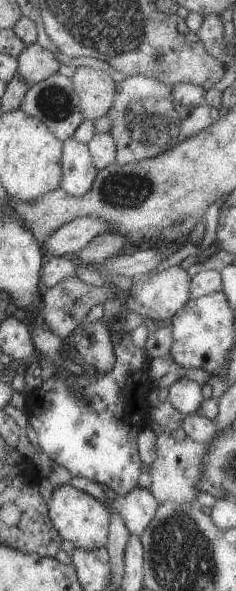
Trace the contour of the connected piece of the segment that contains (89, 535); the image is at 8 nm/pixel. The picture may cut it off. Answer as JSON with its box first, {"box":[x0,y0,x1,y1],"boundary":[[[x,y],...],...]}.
{"box":[47,484,110,551],"boundary":[[[67,484],[55,489],[47,504],[50,520],[61,539],[69,540],[76,548],[87,551],[107,547],[110,510],[98,499]]]}

